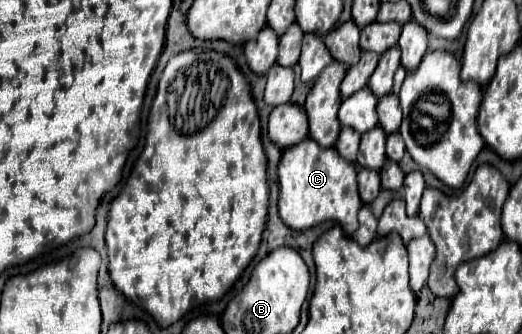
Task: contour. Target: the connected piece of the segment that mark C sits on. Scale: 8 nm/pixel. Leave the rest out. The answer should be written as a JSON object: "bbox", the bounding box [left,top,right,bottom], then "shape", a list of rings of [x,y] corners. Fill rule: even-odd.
{"bbox":[279,139,361,237],"shape":[[[313,139],[301,141],[291,149],[283,151],[279,163],[279,217],[289,229],[303,231],[323,221],[335,221],[341,225],[347,237],[357,231],[357,213],[361,199],[355,181],[357,167],[347,163],[335,147],[319,147]]]}

